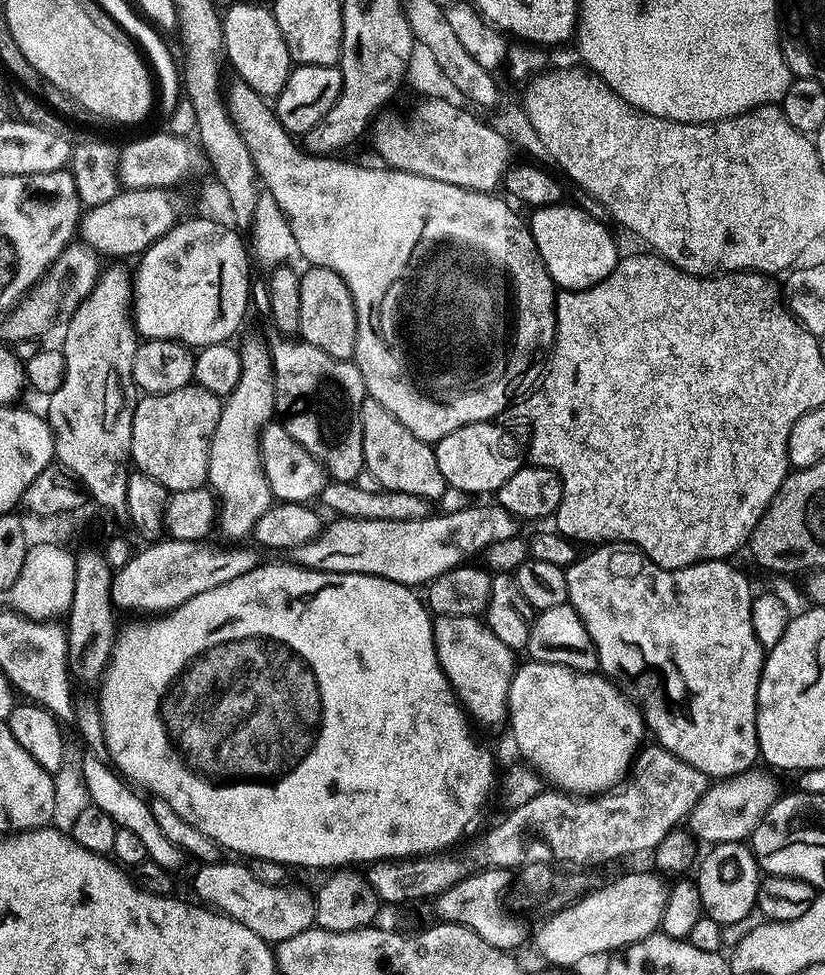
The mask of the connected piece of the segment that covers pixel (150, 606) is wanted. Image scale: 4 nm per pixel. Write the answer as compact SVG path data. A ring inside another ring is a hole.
M161 538L149 543L140 553L136 552L124 568L119 569L112 577L112 603L120 608L146 608L150 614L160 614L186 603L190 598L202 594L206 590L214 590L214 586L222 586L230 582L230 578L238 578L258 566L257 549L240 548L244 546L228 546L219 548L213 542L199 540L174 540Z

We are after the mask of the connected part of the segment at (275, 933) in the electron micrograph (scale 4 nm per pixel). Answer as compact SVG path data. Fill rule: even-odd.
M221 862L203 865L199 870L196 888L204 895L204 902L246 926L248 930L254 930L254 934L269 944L280 943L315 925L315 895L304 886L260 883L244 864L240 866Z

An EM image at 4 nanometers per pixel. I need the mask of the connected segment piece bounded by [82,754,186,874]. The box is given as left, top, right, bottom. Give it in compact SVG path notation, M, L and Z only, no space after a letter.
M91 754L85 755L85 757L82 765L91 803L105 811L113 819L117 828L125 828L138 834L138 839L146 846L149 860L158 862L158 866L162 866L167 872L179 873L179 868L183 866L184 860L186 861L185 853L181 852L178 846L174 846L170 842L170 838L166 838L166 834L162 834L162 830L158 830L158 822L154 822L152 804L144 801L139 796L141 793L121 779L103 759Z

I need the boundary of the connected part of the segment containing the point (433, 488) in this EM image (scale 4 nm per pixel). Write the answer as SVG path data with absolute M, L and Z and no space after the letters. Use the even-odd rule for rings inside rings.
M365 398L362 402L362 450L367 475L377 480L381 489L420 495L431 502L438 501L446 492L442 470L438 470L435 447L429 441L418 438L382 406L382 402Z

